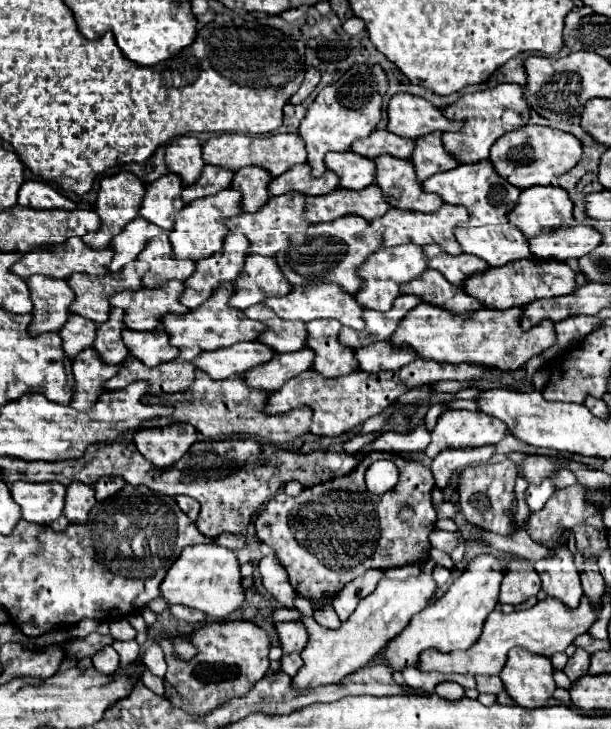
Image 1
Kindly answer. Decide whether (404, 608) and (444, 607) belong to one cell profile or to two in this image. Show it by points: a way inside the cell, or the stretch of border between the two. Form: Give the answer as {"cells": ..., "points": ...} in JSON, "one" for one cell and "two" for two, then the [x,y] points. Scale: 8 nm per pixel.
{"cells":"two","points":[[385,648],[393,638],[396,638],[409,625],[411,618],[421,612],[421,610],[424,610],[426,606]]}

